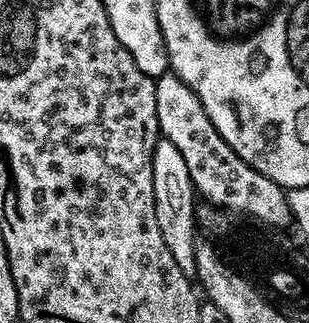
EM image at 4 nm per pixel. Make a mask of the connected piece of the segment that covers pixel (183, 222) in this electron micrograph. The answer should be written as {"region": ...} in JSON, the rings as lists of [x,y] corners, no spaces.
{"region":[[[165,138],[158,139],[156,150],[152,154],[152,186],[160,234],[164,234],[164,242],[168,250],[172,250],[172,258],[176,258],[176,266],[180,266],[184,275],[193,277],[196,270],[196,241],[200,236],[200,229],[194,219],[196,207],[194,183],[188,174],[188,162],[184,162],[180,150],[176,150],[176,146],[172,146],[172,142],[168,142]]]}

